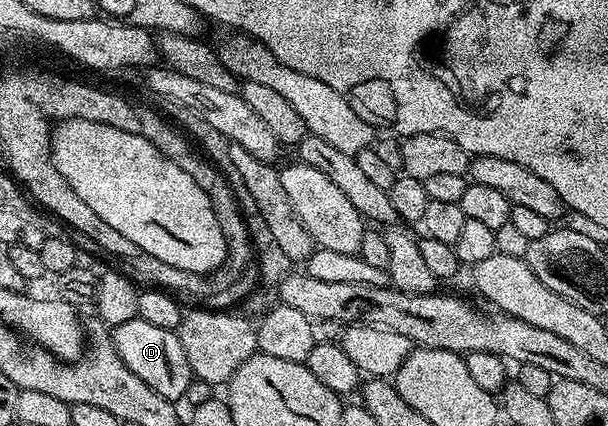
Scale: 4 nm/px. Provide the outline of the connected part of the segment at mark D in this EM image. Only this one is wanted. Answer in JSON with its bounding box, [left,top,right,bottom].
[111,317,194,399]

